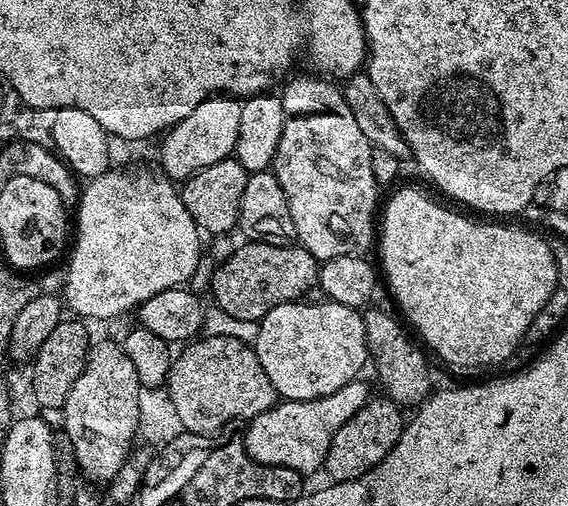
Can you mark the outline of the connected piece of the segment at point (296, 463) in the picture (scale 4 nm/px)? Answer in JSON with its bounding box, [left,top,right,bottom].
[242,378,372,477]

